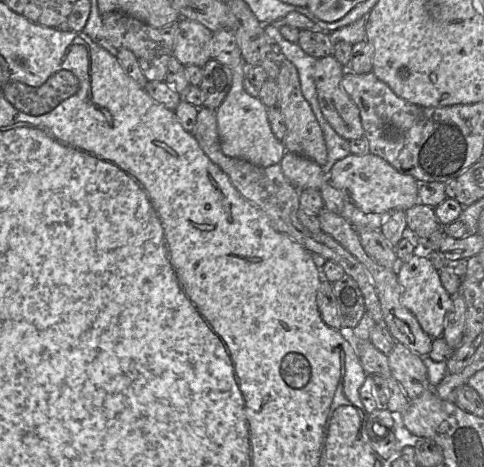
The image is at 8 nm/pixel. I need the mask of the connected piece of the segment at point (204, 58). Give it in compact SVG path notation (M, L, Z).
M179 19L174 57L184 66L203 67L212 59L212 36L213 32L203 24Z

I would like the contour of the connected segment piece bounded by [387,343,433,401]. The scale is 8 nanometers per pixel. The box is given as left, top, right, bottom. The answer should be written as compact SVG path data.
M396 343L387 357L392 377L397 380L410 401L433 389L428 380L424 357L401 343Z

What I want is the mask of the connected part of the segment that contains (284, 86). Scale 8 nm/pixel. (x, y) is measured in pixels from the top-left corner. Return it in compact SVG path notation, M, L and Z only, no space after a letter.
M286 58L281 62L276 83L279 88L278 108L283 114L286 124L286 133L281 142L287 151L307 157L323 166L327 162L327 147L322 129L302 93L297 68Z

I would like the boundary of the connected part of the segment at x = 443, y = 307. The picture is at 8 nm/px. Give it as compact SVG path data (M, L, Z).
M420 251L408 261L399 263L396 270L400 284L401 304L415 316L426 334L433 339L441 337L446 327L446 316L452 308L452 297L443 287L439 271Z

